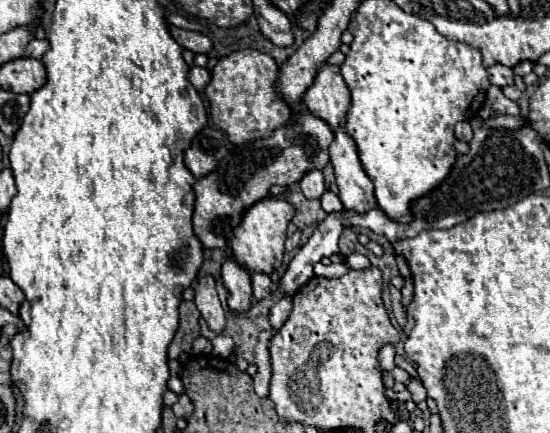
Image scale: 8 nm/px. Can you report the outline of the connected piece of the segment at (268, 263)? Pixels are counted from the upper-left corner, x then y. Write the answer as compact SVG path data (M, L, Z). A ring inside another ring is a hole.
M268 196L268 198L258 200L254 206L250 206L244 212L240 224L234 228L234 238L230 242L234 258L250 272L272 274L274 270L278 270L282 264L282 256L284 256L286 230L288 230L288 224L294 218L294 214L296 214L294 206L284 198Z

